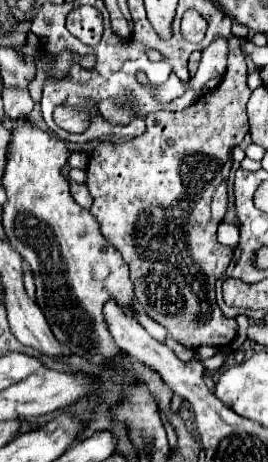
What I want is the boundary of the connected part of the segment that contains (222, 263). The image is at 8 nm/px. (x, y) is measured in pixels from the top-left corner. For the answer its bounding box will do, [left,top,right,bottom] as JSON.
[87,36,251,350]

